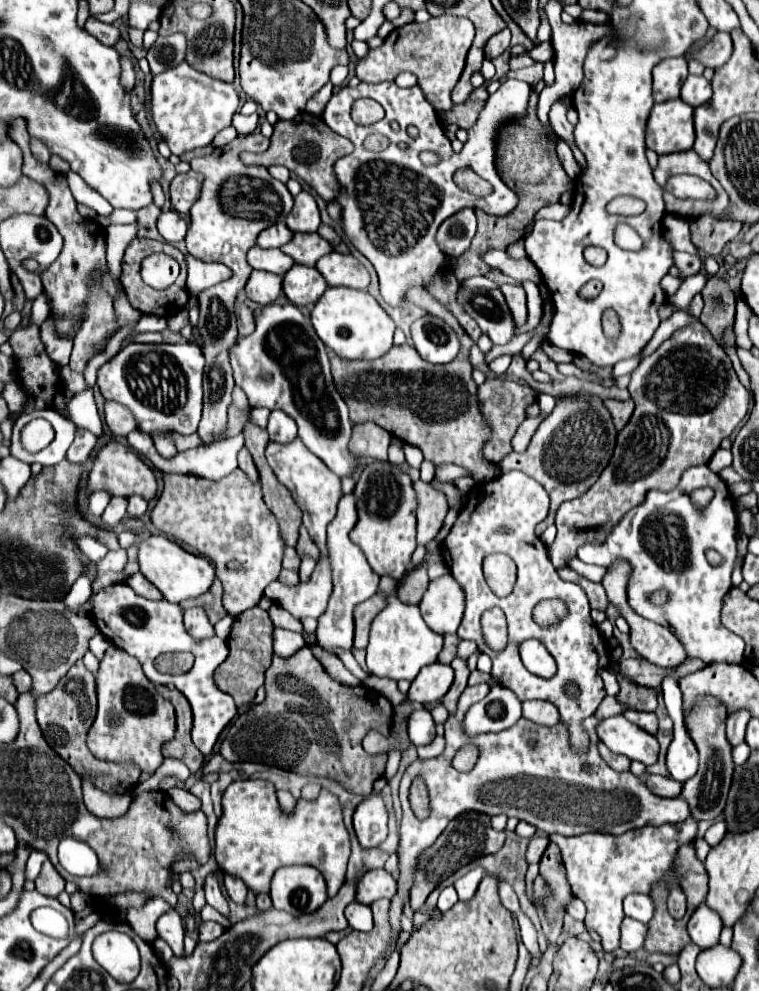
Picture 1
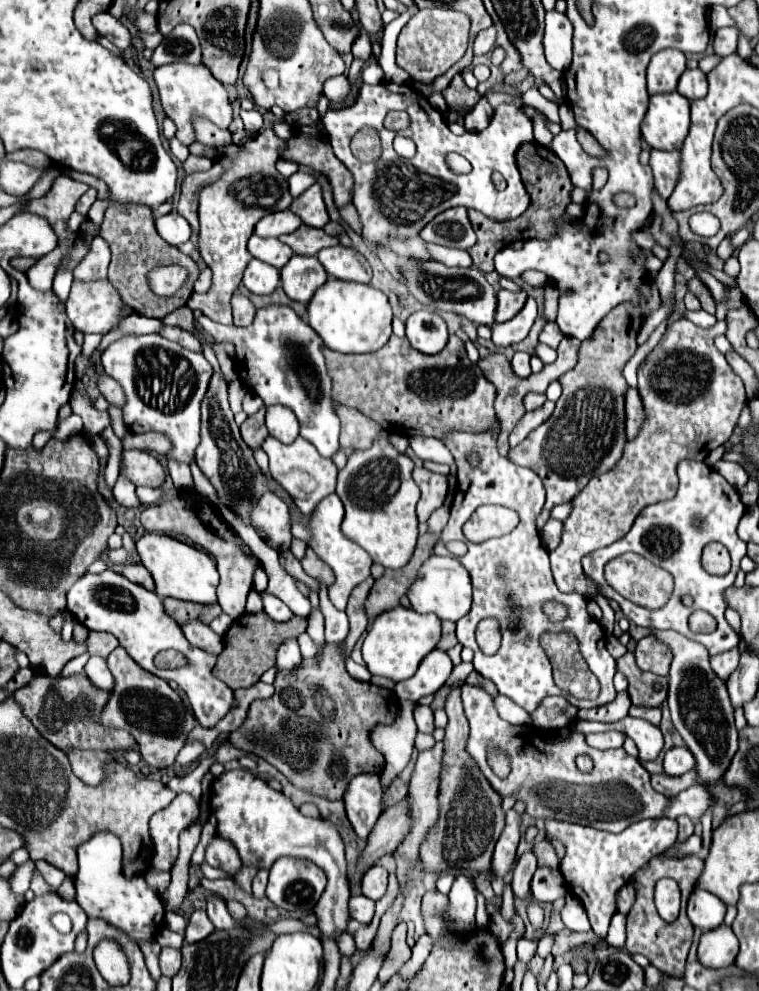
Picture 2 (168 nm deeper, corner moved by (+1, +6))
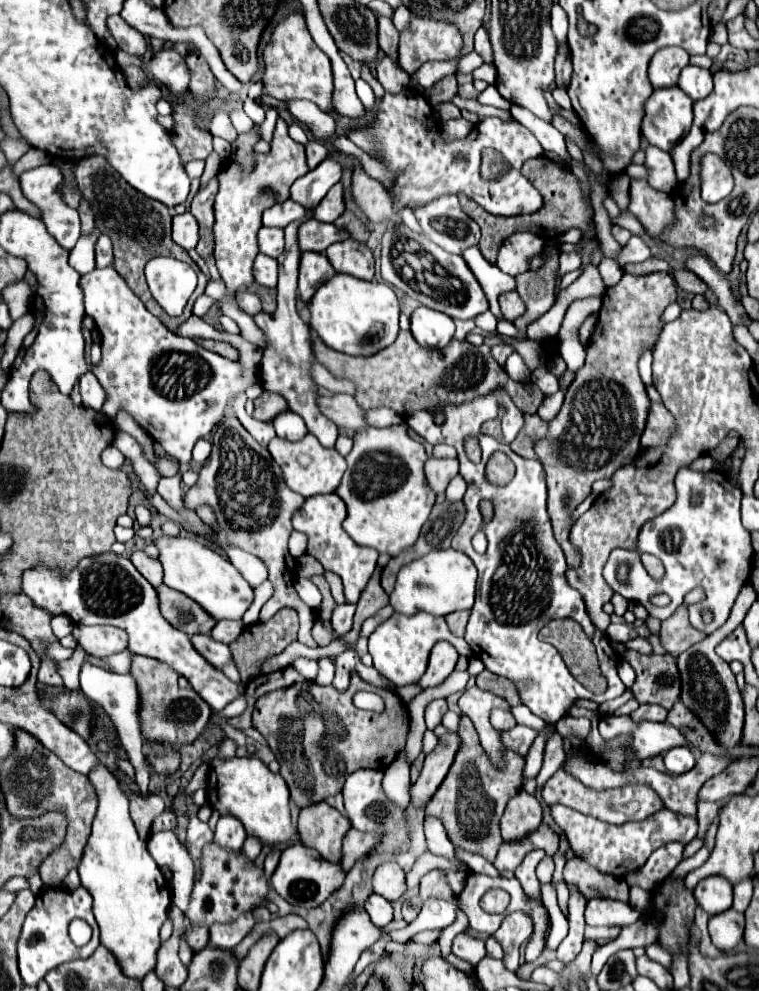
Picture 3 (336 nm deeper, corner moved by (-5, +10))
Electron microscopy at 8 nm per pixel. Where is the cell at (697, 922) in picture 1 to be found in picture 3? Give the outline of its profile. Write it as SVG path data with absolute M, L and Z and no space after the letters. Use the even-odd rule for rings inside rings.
M715 874L715 876L703 878L697 884L693 896L695 896L697 904L709 916L715 916L715 914L721 914L721 912L731 908L731 904L733 904L733 886L727 882L727 878Z

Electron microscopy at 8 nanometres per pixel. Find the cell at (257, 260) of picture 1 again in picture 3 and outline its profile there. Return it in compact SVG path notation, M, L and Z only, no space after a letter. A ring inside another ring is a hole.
M261 228L259 230L259 248L263 254L277 258L283 248L285 248L285 240L283 240L283 230L281 228Z

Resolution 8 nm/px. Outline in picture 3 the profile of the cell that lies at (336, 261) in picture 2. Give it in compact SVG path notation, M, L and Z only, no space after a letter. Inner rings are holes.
M349 238L349 240L337 242L335 246L329 246L325 254L337 272L351 274L361 280L373 280L373 274L375 274L373 254L363 242Z

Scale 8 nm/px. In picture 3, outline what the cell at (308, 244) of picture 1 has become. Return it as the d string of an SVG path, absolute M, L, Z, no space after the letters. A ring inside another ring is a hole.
M307 220L299 228L299 248L311 252L325 252L331 244L347 240L349 234L333 224L323 224L319 220Z

